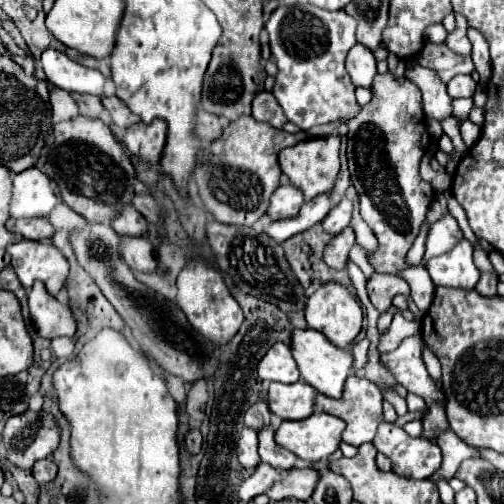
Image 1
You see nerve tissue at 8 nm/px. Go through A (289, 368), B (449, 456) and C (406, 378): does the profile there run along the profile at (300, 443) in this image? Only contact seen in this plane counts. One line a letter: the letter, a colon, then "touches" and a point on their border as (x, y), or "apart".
A: apart
B: apart
C: apart

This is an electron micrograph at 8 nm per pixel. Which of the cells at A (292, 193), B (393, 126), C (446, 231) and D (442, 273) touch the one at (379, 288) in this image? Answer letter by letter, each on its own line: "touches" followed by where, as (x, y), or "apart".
A: apart
B: touches (386, 273)
C: apart
D: apart

